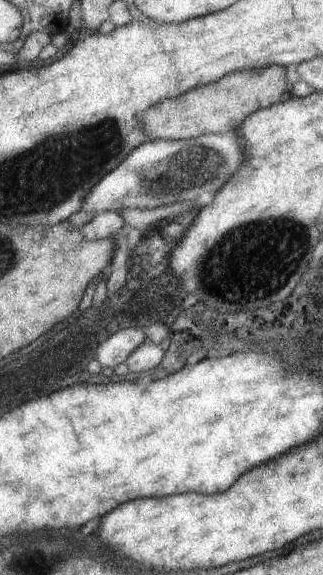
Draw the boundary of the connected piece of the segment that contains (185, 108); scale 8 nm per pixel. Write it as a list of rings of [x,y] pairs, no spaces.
[[[268,65],[248,71],[226,73],[221,80],[192,89],[182,97],[162,101],[146,113],[146,131],[152,140],[185,140],[207,134],[234,132],[251,113],[270,107],[289,95],[287,68]]]

